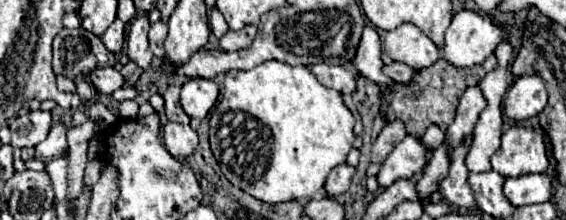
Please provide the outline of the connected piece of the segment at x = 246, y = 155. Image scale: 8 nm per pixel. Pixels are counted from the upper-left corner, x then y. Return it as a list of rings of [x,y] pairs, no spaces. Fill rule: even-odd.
[[[266,60],[250,70],[230,70],[222,88],[222,100],[210,116],[210,148],[222,174],[240,190],[268,202],[290,202],[312,198],[322,190],[328,172],[346,162],[354,142],[354,116],[346,108],[338,90],[322,86],[306,66],[290,66],[278,60]]]

